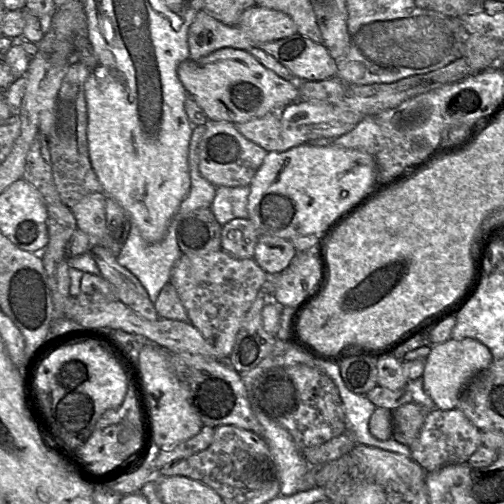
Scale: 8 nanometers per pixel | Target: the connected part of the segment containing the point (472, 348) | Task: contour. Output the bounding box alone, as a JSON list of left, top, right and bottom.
[421,338,492,410]

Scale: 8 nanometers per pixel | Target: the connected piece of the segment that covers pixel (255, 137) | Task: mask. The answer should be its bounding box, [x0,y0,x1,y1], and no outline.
[235,113,281,152]

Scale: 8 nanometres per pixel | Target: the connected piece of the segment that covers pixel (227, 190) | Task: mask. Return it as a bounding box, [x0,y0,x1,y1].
[211,185,250,226]

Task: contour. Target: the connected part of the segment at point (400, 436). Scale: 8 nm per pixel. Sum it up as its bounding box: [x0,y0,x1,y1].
[391,402,429,447]

